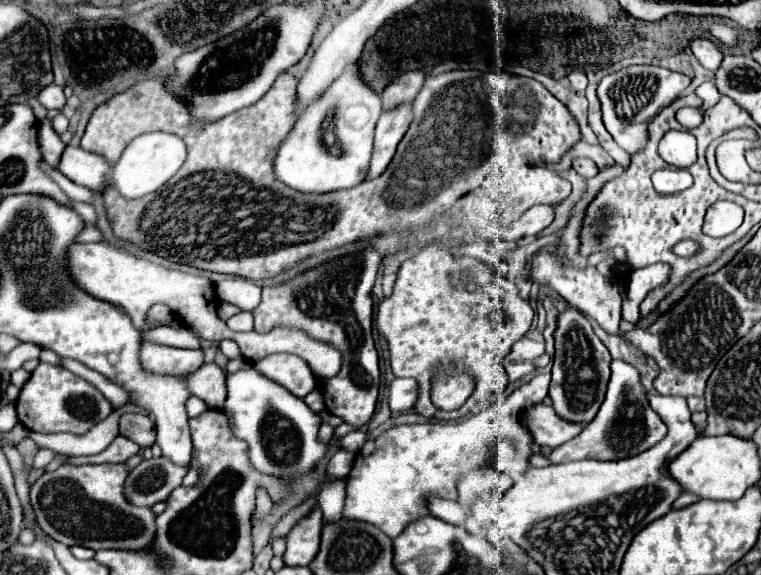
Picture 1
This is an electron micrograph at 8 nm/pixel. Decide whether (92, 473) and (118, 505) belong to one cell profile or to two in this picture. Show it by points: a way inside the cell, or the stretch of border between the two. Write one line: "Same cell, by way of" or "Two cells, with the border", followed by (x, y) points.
Same cell, by way of (107, 488)

